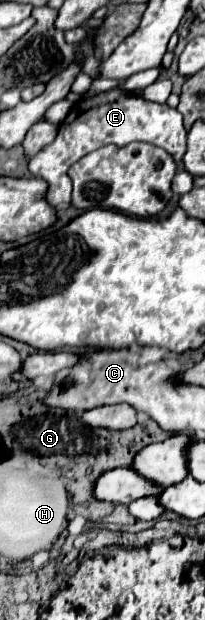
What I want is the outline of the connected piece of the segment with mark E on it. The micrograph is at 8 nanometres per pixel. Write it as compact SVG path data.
M111 90L107 94L99 94L95 98L79 100L69 116L59 126L59 134L53 140L53 144L45 146L39 154L35 154L29 162L29 172L37 178L43 178L49 184L47 200L55 208L69 208L71 206L71 178L67 176L67 170L71 164L87 156L89 152L107 146L117 144L125 146L131 142L149 142L163 150L167 150L177 164L181 166L181 156L187 150L187 132L183 128L183 118L177 114L177 110L164 104L149 102L123 90Z

